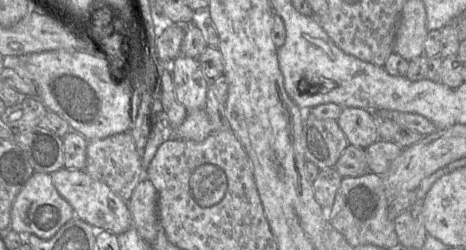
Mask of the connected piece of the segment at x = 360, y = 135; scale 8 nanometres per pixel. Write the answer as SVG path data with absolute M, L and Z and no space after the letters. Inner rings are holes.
M342 108L336 121L350 145L365 149L380 139L374 113L371 110Z

